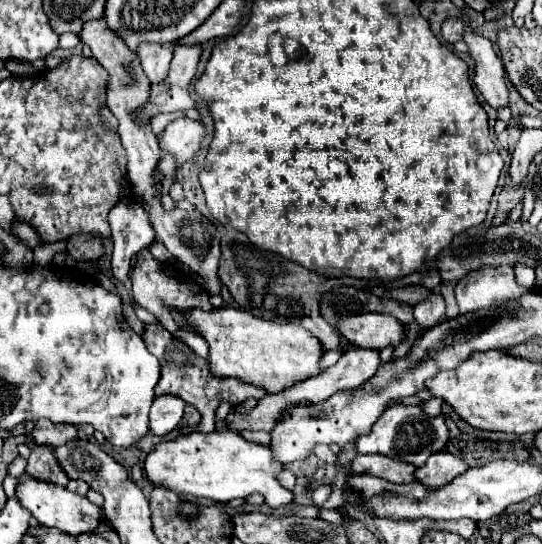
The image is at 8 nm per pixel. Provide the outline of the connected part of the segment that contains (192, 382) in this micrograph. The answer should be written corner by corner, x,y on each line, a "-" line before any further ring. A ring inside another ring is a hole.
151,322
145,324
145,330
141,334
147,350
159,358
159,362
163,364
163,372
161,372
161,382
157,384
155,394
177,394
179,398
183,398
187,404
193,404
199,412
201,412
201,428
203,434
209,434
215,430
215,410
219,406
221,400
231,402
231,408
239,406
243,400
249,398
261,399
266,396
267,392
261,387
256,387
251,384
246,384
246,388
239,388
235,386
234,392
229,392
227,388
223,388
223,380
215,378
209,372
209,360
197,356
187,344
183,344
179,338
175,338
171,332
167,332
159,322

